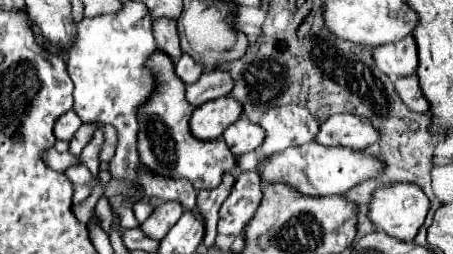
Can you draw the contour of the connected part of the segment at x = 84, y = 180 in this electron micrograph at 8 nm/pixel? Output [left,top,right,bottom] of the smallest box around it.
[65,164,99,186]

